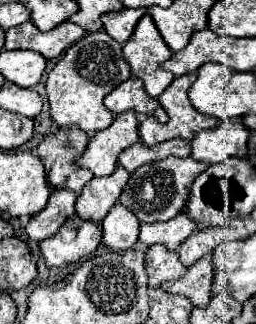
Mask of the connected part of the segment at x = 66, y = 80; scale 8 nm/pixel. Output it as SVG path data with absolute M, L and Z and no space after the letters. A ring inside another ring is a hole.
M104 30L84 34L72 44L62 60L52 68L46 80L46 94L50 102L52 120L58 128L78 126L86 134L96 134L112 124L112 114L104 106L104 96L130 78L130 68L122 58L122 46L114 42Z

